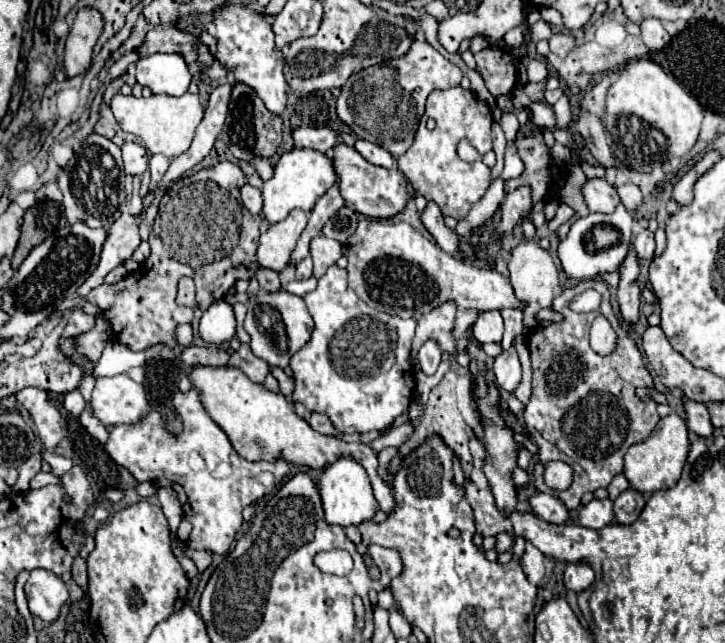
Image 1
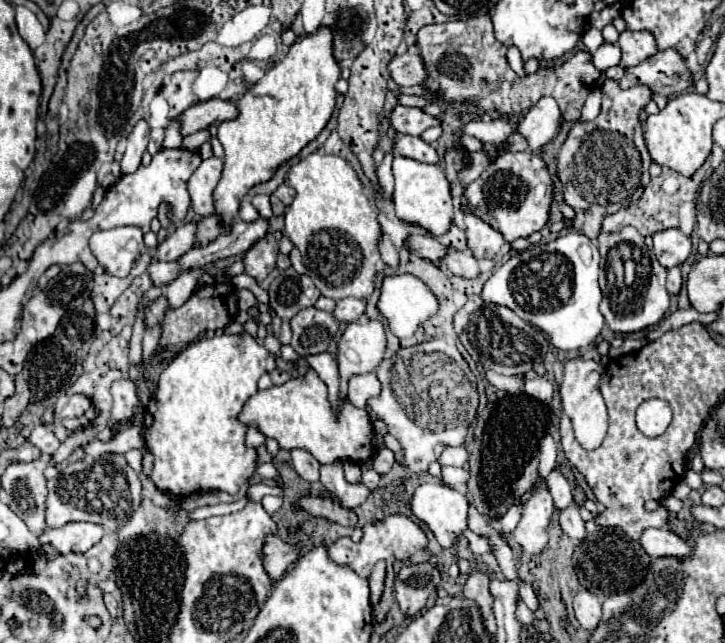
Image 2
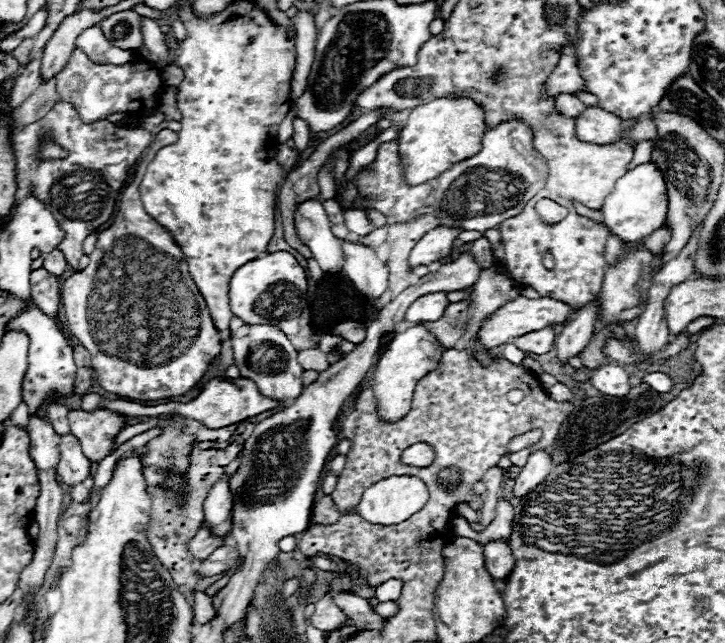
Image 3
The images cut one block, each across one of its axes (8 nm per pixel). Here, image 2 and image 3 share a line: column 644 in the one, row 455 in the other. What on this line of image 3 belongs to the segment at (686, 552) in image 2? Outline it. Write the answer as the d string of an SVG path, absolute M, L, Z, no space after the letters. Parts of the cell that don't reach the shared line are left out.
M536 450L534 454L528 456L528 462L526 466L522 468L520 476L516 478L516 484L514 484L514 494L518 498L522 498L524 494L532 492L538 484L542 484L542 480L550 474L552 470L552 456L546 452L546 450Z

